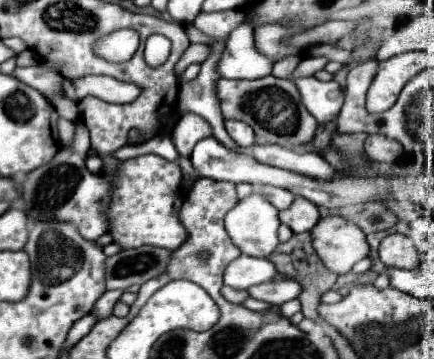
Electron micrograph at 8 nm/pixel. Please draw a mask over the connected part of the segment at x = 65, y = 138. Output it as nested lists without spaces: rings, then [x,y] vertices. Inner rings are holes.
[[[66,119],[58,121],[58,129],[60,129],[60,143],[62,145],[70,145],[74,139],[74,131],[76,131],[76,123],[70,123]]]

